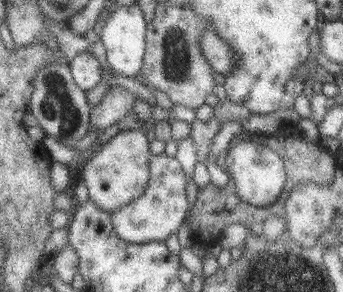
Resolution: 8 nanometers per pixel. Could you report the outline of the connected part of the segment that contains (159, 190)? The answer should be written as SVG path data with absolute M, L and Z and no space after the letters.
M166 152L154 155L151 161L151 174L150 188L146 190L146 194L113 214L114 230L123 239L134 244L165 242L184 226L188 210L190 210L188 176L182 162L176 157L166 154Z

